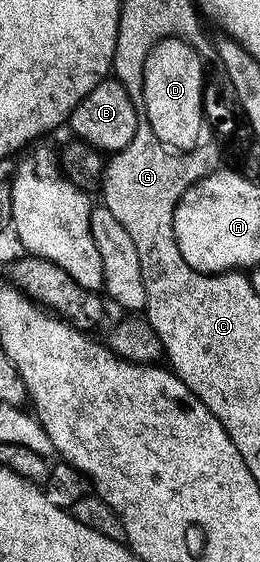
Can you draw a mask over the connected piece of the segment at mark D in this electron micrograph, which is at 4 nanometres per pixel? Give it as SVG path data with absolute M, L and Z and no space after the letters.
M181 37L163 38L149 52L144 63L143 115L164 146L175 151L190 151L198 146L201 129L205 127L204 84L203 61L199 59L197 51Z

